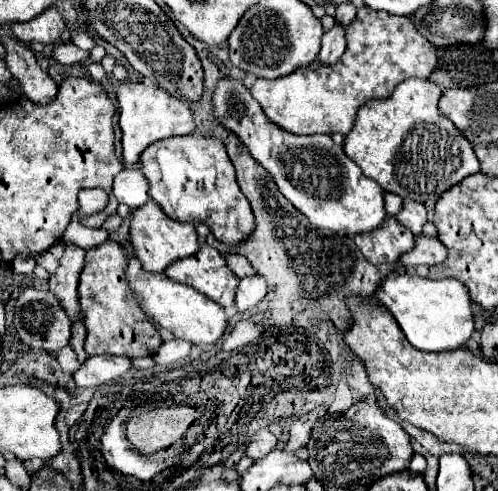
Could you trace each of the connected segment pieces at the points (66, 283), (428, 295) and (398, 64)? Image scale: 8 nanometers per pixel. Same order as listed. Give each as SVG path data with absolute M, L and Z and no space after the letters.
M64 242L64 256L60 258L60 266L54 274L50 274L50 292L56 296L60 306L64 308L70 322L76 322L82 314L78 310L78 276L82 272L82 264L85 262L86 250L76 244Z
M390 274L380 282L374 298L394 316L408 342L418 350L442 352L462 348L474 332L470 298L458 280L428 280L412 274Z
M362 6L362 8L358 8L354 22L346 29L346 42L346 51L342 60L338 64L334 64L332 68L326 68L322 64L318 64L318 60L316 60L314 64L310 64L308 70L294 72L294 76L284 76L282 80L258 78L254 82L254 86L250 88L250 92L262 106L264 114L274 124L278 124L280 128L284 128L286 132L292 132L292 134L328 134L328 136L332 136L332 134L340 132L346 136L354 124L356 110L366 100L388 98L392 94L392 90L396 88L396 84L400 84L406 78L426 80L436 66L436 46L428 44L416 32L416 28L410 24L410 18L404 18L404 16L390 16L388 12L378 12L378 10Z

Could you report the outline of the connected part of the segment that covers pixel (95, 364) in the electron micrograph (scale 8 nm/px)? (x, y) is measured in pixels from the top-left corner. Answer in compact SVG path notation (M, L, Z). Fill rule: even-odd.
M90 356L74 374L74 380L80 388L98 388L122 378L130 368L132 360L128 356Z

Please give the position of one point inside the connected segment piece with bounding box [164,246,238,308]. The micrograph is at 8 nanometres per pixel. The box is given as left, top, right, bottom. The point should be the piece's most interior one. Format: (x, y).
(207, 271)

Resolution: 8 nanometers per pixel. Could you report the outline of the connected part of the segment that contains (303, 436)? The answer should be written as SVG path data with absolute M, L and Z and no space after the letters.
M318 406L318 408L314 408L312 412L298 416L298 418L292 422L292 428L290 428L288 442L286 442L284 450L288 450L288 452L296 452L298 448L306 446L308 440L310 440L310 432L312 432L314 422L316 422L316 420L320 418L320 414L324 414L326 410L328 410L326 406Z

